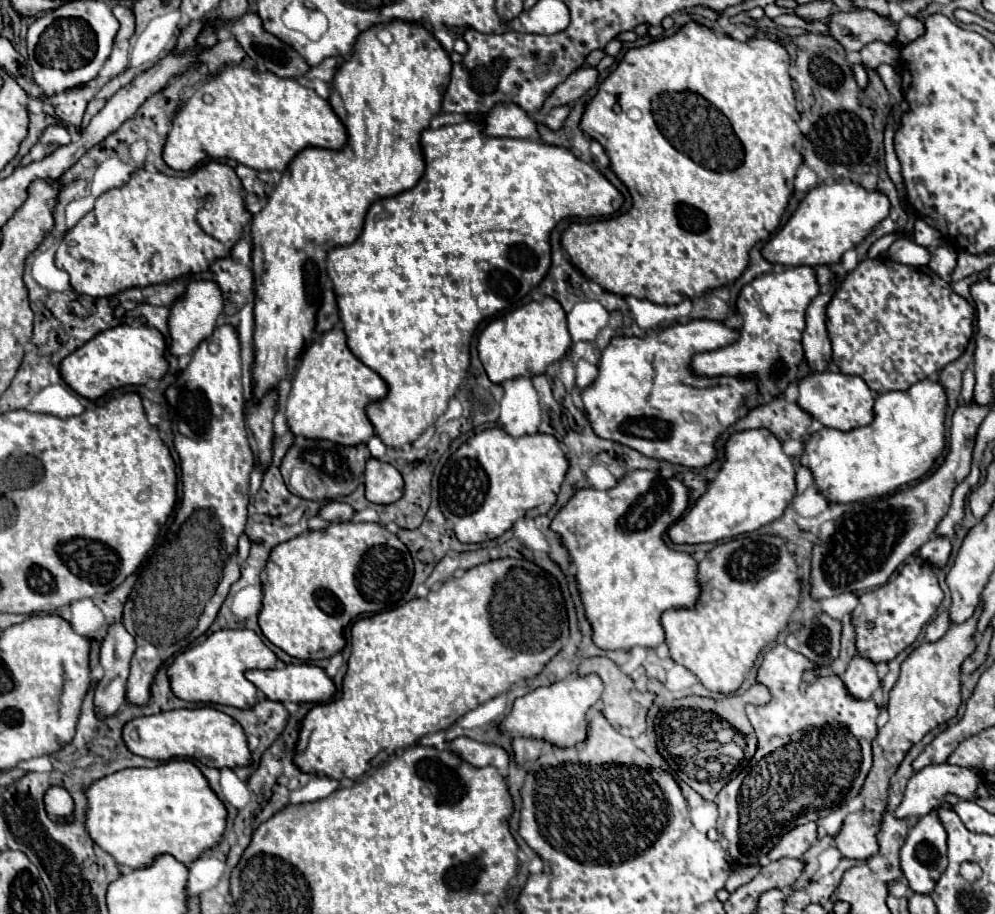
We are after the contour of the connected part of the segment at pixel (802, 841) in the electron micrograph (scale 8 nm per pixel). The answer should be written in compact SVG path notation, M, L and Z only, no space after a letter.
M815 823L799 825L797 829L789 831L785 837L781 837L777 847L769 853L769 859L771 861L783 859L783 857L799 859L815 841L817 841L817 825Z

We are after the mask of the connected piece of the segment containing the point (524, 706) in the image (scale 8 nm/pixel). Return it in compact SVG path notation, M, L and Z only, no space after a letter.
M571 675L549 687L539 687L519 699L515 699L511 713L501 723L503 731L517 731L523 737L541 737L551 747L569 747L585 741L587 721L585 713L599 701L603 693L603 681L599 675Z

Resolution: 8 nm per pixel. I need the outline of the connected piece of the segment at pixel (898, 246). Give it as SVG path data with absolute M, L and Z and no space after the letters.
M895 239L895 243L889 247L889 257L893 261L901 261L903 265L927 265L931 255L925 247L917 245L911 239Z

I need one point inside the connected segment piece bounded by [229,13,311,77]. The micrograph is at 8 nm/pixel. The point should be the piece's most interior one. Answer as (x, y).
(271, 54)

